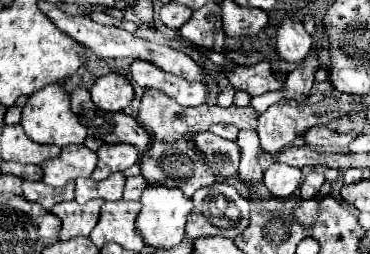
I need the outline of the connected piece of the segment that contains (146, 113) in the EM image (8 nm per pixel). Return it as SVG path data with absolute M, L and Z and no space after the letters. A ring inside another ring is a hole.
M145 90L139 104L139 122L153 132L153 142L141 160L141 174L147 178L147 182L165 184L169 188L181 188L185 196L193 196L195 190L215 182L215 174L205 166L201 152L189 150L193 146L193 136L197 132L207 132L213 124L233 124L239 130L257 130L257 120L259 114L251 106L221 108L203 104L195 108L185 108L157 90Z

